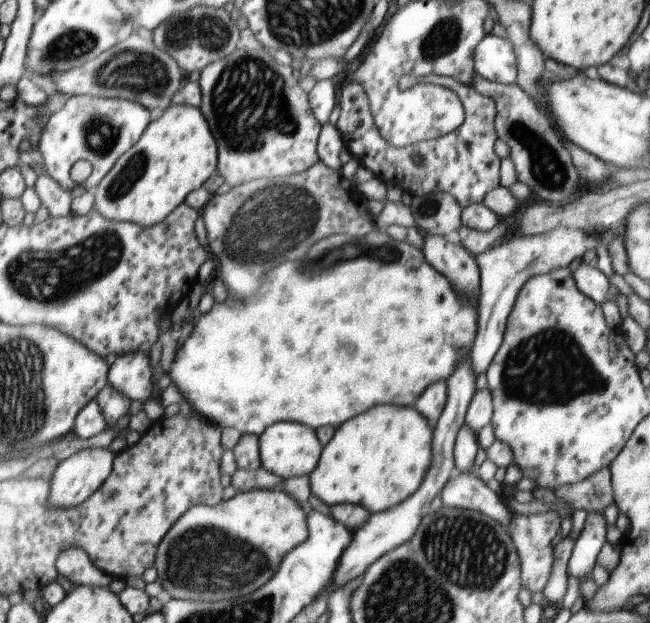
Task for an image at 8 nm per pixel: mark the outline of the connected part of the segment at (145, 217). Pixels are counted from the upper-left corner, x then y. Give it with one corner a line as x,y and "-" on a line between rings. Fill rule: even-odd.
185,104
171,105
148,126
148,130
131,150
117,160
113,170
100,182
94,191
96,201
94,208
115,222
135,222
143,228
163,223
177,207
186,202
193,191
201,188
215,170
217,160
216,142
213,138
212,126
200,107

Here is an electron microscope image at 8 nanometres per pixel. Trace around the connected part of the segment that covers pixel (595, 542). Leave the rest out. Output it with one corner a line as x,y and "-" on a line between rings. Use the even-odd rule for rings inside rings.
587,513
567,561
566,574
568,576
579,579
585,574
590,575
595,566
597,554
605,544
605,526
603,514

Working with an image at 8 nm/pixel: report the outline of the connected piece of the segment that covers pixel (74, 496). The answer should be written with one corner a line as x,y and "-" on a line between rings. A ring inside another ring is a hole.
93,447
81,449
72,456
63,459
52,476
53,484
51,484
51,494
49,494
49,506
51,508
74,508
81,506
85,500
89,500
91,495
99,491
109,476
113,474
116,455
109,447

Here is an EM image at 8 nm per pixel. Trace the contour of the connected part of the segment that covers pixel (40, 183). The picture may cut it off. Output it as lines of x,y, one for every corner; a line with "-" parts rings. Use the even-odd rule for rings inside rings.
49,173
41,174
35,183
35,189
48,209
49,216
61,218
71,215
71,191
62,187

